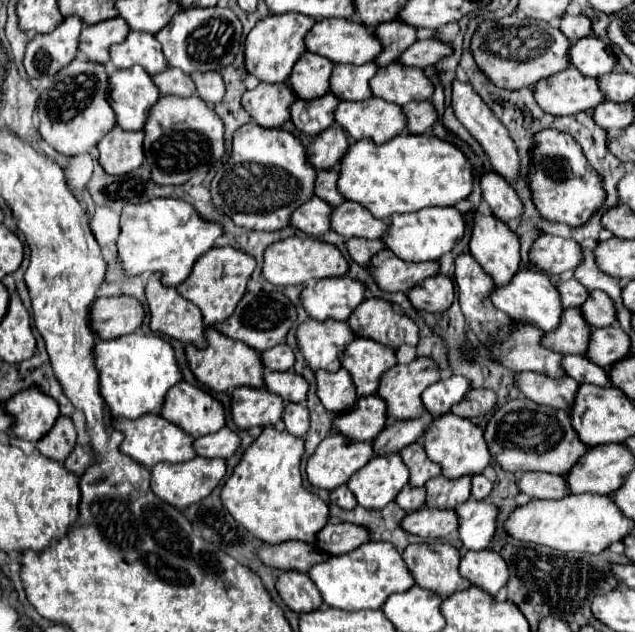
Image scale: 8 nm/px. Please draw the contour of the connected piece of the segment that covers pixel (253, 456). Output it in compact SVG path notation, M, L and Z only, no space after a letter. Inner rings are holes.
M266 426L244 450L242 460L222 486L220 500L226 510L234 516L234 520L238 520L238 524L266 544L280 544L282 540L302 540L314 544L316 534L328 522L326 502L302 488L302 454L302 438L290 436L286 430L276 432L272 426Z

